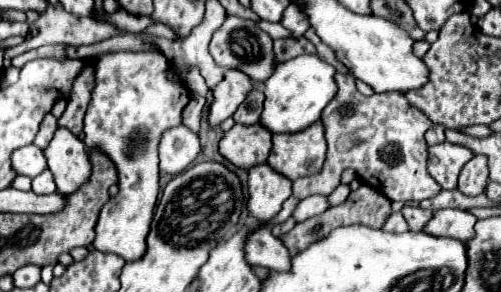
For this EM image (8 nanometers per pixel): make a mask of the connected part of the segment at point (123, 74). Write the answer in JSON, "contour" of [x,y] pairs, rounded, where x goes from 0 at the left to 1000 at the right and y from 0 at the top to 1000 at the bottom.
{"contour":[[[234,175],[210,182],[190,195],[190,298],[182,312],[182,346],[170,387],[170,435],[166,435],[166,490],[174,510],[210,517],[210,531],[230,558],[234,606],[238,606],[238,661],[222,675],[210,709],[202,716],[194,757],[194,812],[186,846],[194,860],[242,873],[250,894],[269,894],[277,873],[289,866],[289,818],[297,798],[297,771],[305,750],[305,716],[313,695],[317,661],[317,538],[313,497],[325,449],[361,428],[361,380],[377,353],[377,305],[337,264],[341,216],[305,175]]]}

